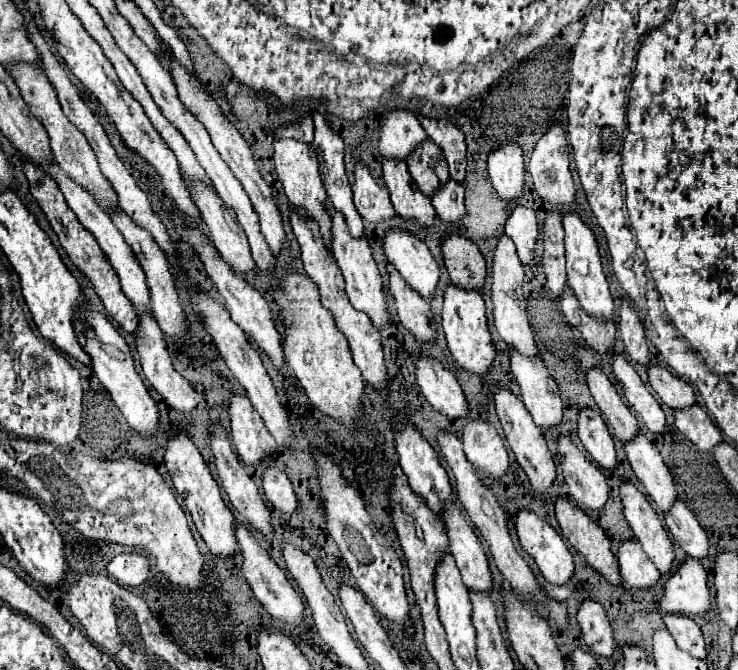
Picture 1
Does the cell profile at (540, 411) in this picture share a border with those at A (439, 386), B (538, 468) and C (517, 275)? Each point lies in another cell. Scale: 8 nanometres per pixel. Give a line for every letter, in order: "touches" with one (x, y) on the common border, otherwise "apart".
A: apart
B: touches (530, 414)
C: touches (524, 354)

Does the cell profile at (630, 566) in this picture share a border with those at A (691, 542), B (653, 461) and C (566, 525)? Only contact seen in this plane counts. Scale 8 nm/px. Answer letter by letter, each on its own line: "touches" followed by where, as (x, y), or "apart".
A: apart
B: apart
C: touches (619, 570)

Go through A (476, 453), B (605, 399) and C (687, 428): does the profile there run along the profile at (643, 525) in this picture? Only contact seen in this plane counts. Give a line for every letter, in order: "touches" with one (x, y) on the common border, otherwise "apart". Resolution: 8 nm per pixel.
A: apart
B: apart
C: apart

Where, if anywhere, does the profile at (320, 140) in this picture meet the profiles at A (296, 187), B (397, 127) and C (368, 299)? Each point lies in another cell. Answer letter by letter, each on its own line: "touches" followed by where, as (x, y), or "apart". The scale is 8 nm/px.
A: touches (318, 161)
B: apart
C: touches (345, 222)

